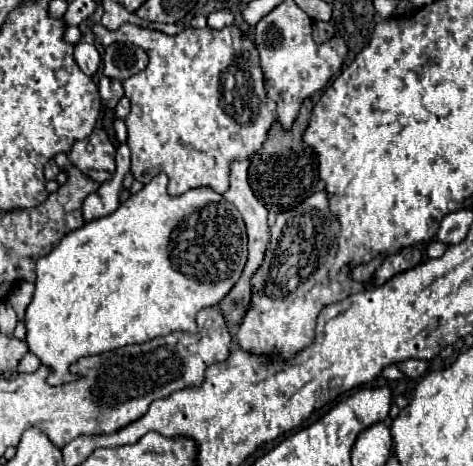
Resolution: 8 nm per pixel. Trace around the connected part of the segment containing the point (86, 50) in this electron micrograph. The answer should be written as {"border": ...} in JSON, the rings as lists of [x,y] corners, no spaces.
{"border":[[[80,41],[78,45],[74,45],[74,61],[86,75],[96,75],[100,67],[100,53],[92,43]]]}

